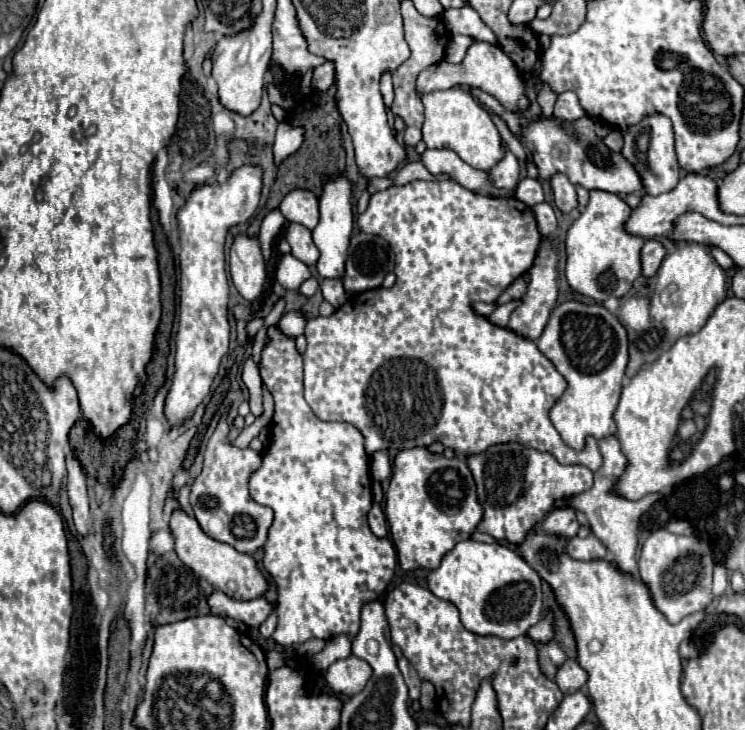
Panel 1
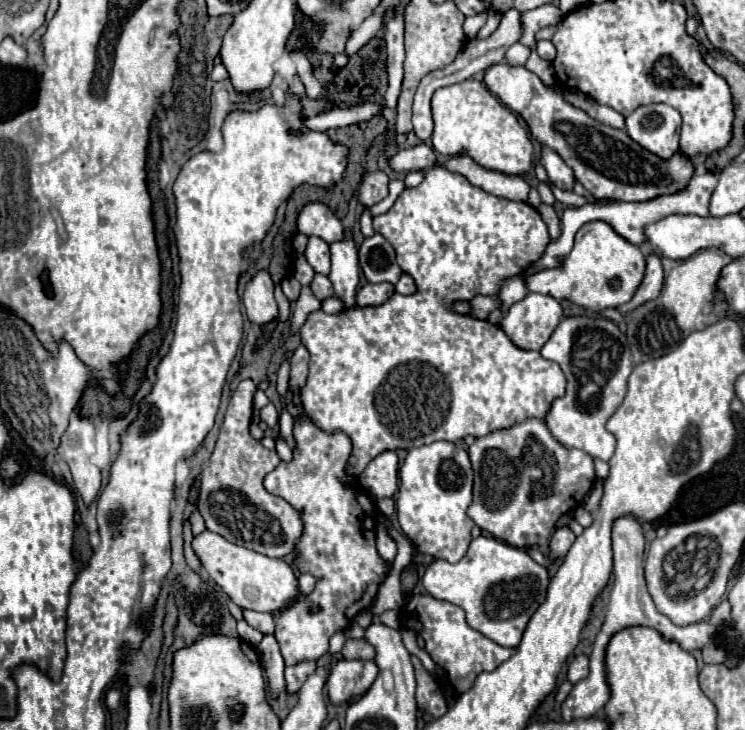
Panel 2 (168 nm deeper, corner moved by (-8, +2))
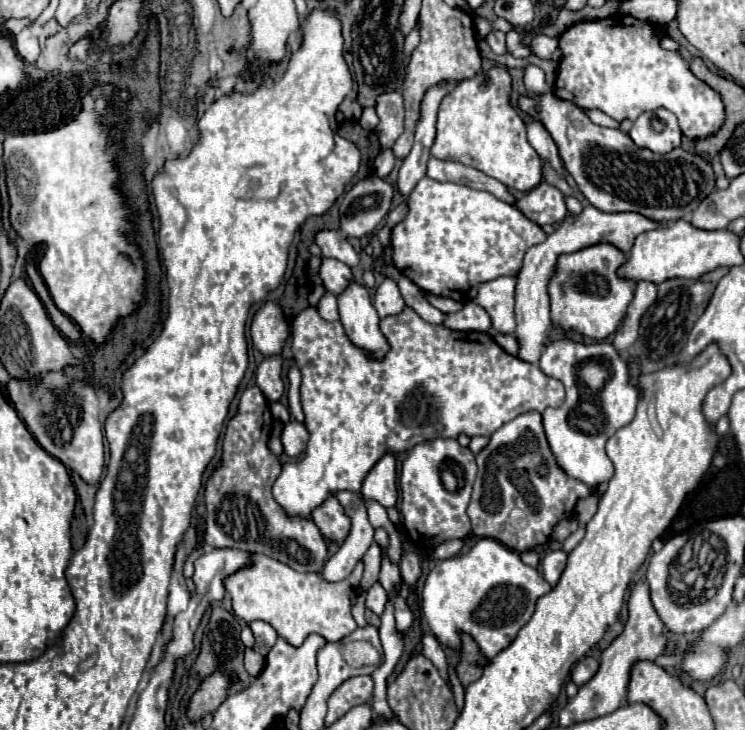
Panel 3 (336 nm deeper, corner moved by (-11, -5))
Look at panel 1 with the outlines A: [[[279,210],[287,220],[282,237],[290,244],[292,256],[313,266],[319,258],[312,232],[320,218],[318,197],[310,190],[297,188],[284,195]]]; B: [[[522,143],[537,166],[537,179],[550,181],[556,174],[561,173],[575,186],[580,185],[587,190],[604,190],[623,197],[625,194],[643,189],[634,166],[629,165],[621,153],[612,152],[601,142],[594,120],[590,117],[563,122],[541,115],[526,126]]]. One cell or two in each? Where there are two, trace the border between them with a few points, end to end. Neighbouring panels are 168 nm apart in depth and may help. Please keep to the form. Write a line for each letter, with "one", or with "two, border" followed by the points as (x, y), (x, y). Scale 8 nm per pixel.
A: two, border (287, 223), (292, 221), (301, 223), (310, 231)
B: one

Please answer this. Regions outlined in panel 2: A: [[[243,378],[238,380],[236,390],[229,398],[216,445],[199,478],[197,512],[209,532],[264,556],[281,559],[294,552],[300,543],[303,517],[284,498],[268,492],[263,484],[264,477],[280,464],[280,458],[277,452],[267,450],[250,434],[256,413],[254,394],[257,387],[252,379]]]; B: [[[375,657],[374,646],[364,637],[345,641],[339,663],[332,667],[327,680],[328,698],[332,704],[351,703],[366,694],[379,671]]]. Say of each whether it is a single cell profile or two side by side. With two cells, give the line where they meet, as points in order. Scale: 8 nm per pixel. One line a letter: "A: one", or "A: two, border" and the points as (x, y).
A: one
B: two, border (340, 659), (366, 659), (373, 661)

